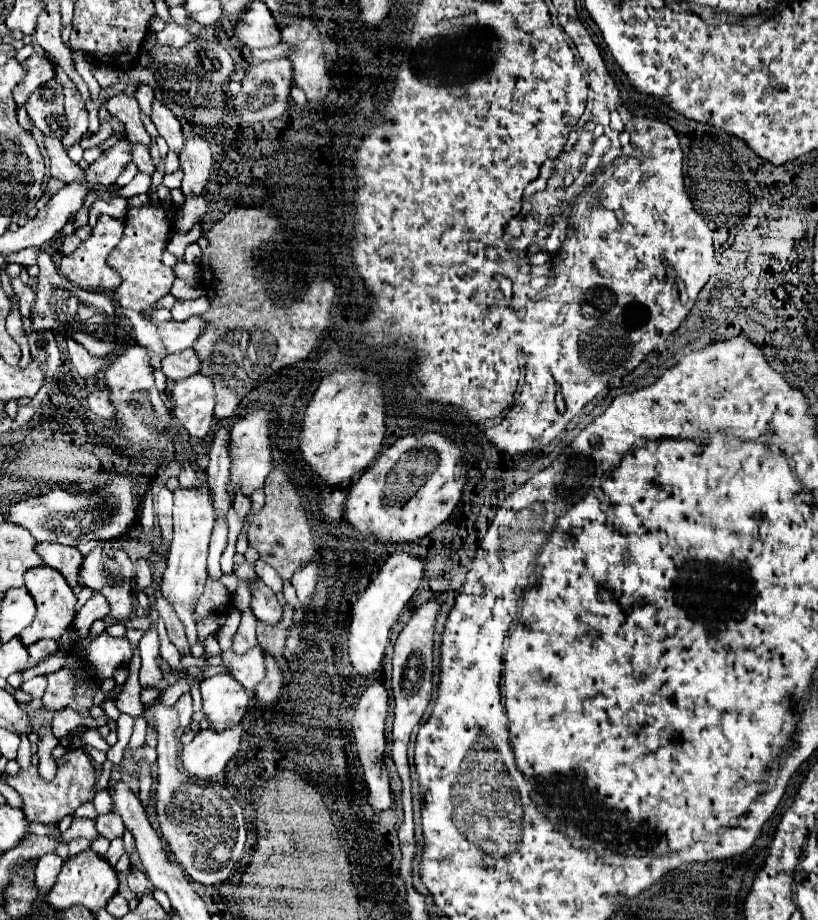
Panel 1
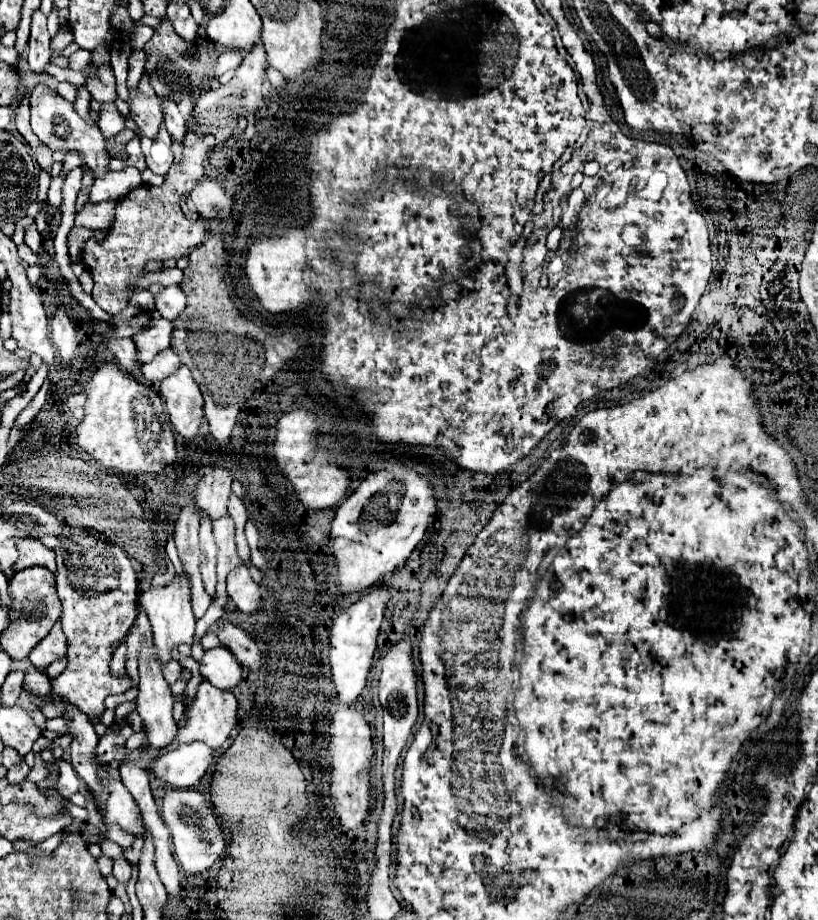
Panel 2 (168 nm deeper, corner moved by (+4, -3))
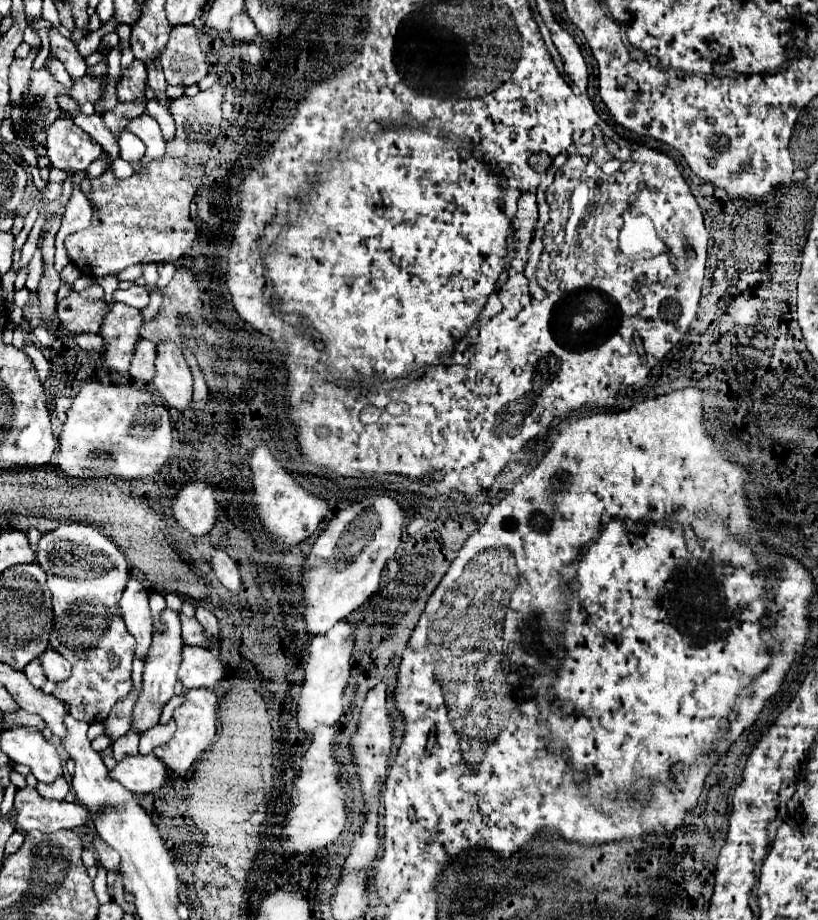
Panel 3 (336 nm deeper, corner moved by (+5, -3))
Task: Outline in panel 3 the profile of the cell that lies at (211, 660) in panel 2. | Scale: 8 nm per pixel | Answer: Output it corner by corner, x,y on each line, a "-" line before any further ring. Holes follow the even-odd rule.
186,645
182,651
182,663
178,671
178,679
186,689
192,687
214,687
218,681
226,679
230,669
222,663
222,659
204,647

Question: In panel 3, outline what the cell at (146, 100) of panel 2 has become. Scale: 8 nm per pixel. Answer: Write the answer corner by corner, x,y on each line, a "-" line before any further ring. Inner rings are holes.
134,61
128,71
122,73
122,81
116,89
118,101
122,103
144,103
146,101
146,87
148,87
148,73
142,61

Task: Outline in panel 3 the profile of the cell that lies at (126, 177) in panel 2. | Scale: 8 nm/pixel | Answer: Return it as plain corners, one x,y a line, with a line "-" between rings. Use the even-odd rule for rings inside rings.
116,157
114,163
112,163
112,173
114,173
116,179
128,179
130,175
134,175
134,169
132,169
130,163
126,163
124,159

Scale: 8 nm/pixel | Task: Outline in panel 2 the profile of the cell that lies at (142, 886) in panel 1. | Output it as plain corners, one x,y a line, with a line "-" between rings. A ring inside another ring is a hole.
125,857
113,859
113,875
119,883
127,883
131,879
131,865
127,863

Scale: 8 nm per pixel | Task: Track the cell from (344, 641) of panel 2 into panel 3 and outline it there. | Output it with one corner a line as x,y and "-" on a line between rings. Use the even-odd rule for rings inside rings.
340,621
336,623
326,635
316,635
308,649
310,649
310,659
306,663
306,673
304,673
304,685
298,697
298,727
304,733
314,731
318,725
336,725
340,723
340,717
344,715
344,693
348,679
352,675
354,667
354,645
356,637
352,635
352,621

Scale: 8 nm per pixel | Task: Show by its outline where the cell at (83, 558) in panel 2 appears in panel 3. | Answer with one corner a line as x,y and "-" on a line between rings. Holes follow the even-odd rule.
66,523
66,525
60,525
58,529
54,529
54,531
46,533
46,535
42,535
42,539
40,539
40,543
38,543
38,565
40,565
40,567
46,571
46,575
48,575
46,585
48,585
48,589
52,591
52,603
54,603
54,627
52,627
52,631
50,631
50,645
52,645
58,653
62,653
62,655
72,663
72,675
56,685
54,695
70,705
70,709
72,709
70,715
72,715
74,719
86,721
86,723
100,723
100,721
106,721
106,717
108,717
112,705
114,705
116,701
124,699
124,697
130,693
130,689
132,689
134,639
132,639
132,635
128,633
128,629
124,627
124,619
122,619
122,615
120,615
120,595
124,593
124,587
126,587
128,579
130,579
128,561
126,561
126,557
120,553
120,549
116,547
116,543
110,541
110,539
108,539
106,535
102,535
100,531
96,531
96,529
92,529
90,525
84,525
84,523

